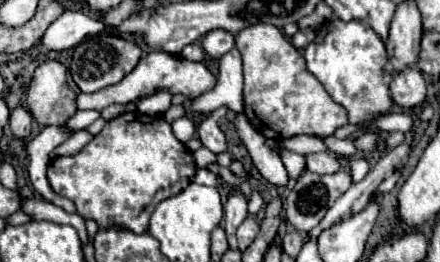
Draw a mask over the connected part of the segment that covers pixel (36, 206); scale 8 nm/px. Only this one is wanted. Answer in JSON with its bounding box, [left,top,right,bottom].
[22,195,90,245]

